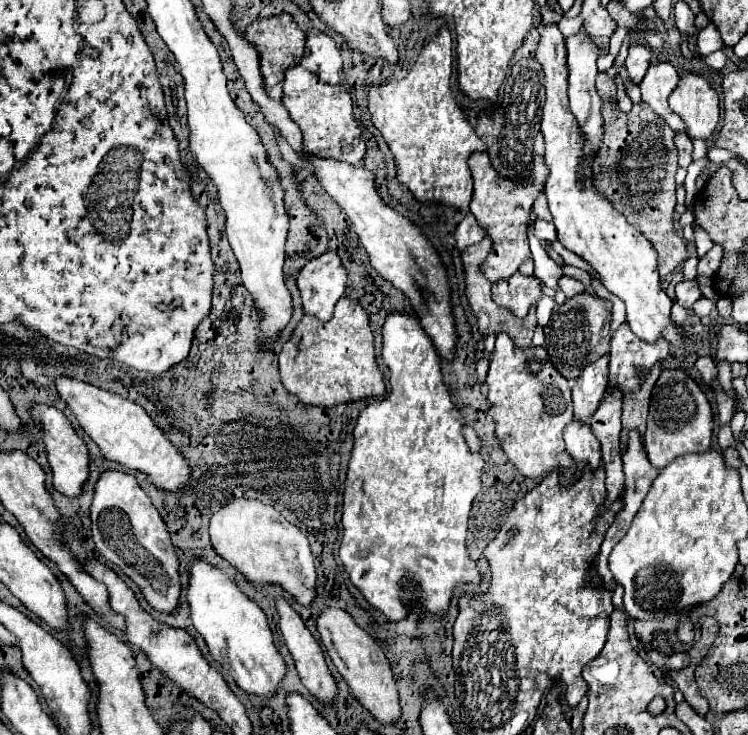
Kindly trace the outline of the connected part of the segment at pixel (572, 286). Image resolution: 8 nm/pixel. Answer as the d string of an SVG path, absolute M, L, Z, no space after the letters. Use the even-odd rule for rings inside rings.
M563 275L563 277L561 277L559 285L561 285L561 289L565 291L565 295L567 295L567 297L573 297L573 295L577 295L577 293L585 291L585 285L583 285L579 279L573 279L573 277L567 277L567 275Z

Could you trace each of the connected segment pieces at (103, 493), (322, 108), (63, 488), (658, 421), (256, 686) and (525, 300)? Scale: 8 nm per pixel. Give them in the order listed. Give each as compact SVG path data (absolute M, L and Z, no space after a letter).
M105 471L101 475L95 485L91 521L97 551L139 587L145 601L155 611L175 613L181 597L179 555L175 553L163 517L133 475L121 471Z
M301 65L287 69L283 81L283 103L291 113L291 119L305 133L305 149L323 159L337 159L359 165L365 157L367 143L361 135L361 127L353 115L351 95L343 85L323 83L315 73Z
M35 405L31 409L31 419L35 425L41 427L41 433L47 445L47 459L53 471L53 487L67 497L79 497L83 491L83 483L89 477L89 453L87 453L85 441L73 429L71 421L55 407Z
M663 369L653 389L647 431L643 435L647 437L645 449L653 467L663 469L679 455L691 451L693 453L707 451L711 445L711 435L713 435L713 411L705 391L683 369Z
M195 561L189 569L191 583L185 597L191 605L191 619L195 629L203 635L209 655L229 671L235 683L249 695L273 697L285 677L285 661L275 649L273 633L265 613L247 599L229 577L207 561Z
M515 273L511 279L493 283L493 301L511 309L517 317L525 317L529 307L541 297L541 281L537 277L525 277Z

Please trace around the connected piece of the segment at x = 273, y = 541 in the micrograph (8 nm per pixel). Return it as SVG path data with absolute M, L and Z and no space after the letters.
M237 499L211 517L209 535L213 549L257 589L275 585L287 591L303 607L313 603L317 595L317 573L309 541L297 541L297 527L281 517L271 505L263 505L257 499Z

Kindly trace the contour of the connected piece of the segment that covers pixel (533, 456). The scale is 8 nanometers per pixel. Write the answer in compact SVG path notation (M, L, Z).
M507 333L497 335L491 367L487 373L489 385L489 415L495 419L497 439L509 461L519 467L525 477L537 479L553 469L563 469L565 477L573 477L577 471L575 461L565 451L563 429L573 419L571 389L565 377L557 373L549 361L545 347L521 349L513 345Z

